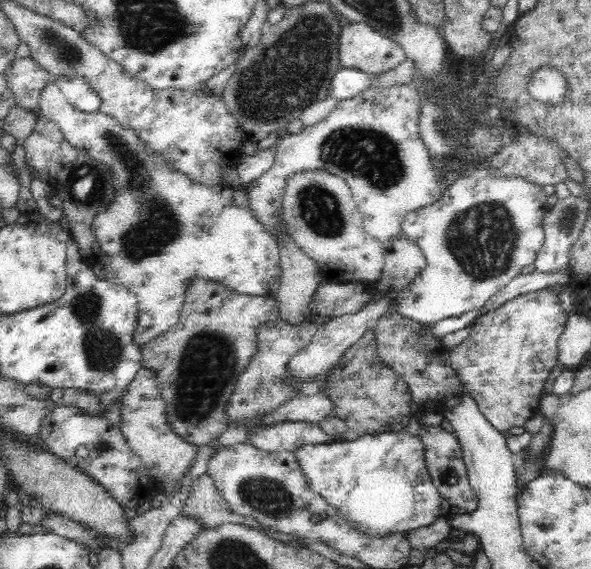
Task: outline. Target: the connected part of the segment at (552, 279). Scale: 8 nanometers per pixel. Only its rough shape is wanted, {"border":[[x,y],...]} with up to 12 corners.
{"border":[[571,268],[515,276],[488,299],[480,315],[530,291],[570,285]]}

